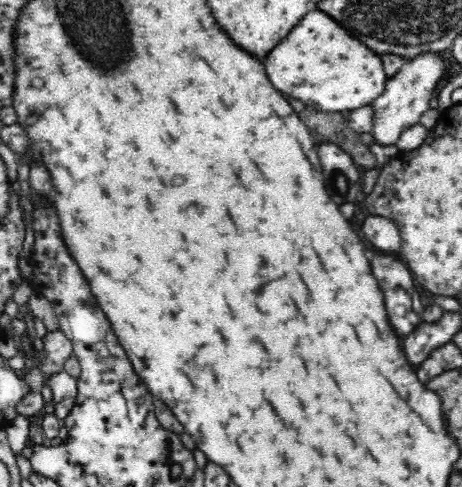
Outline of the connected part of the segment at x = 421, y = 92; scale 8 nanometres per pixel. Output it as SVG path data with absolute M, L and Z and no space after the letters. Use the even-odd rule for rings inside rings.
M427 52L406 60L400 66L399 72L389 78L385 92L373 102L375 114L371 134L374 136L374 142L383 146L396 144L399 135L407 127L419 123L423 113L430 109L429 102L435 94L434 88L437 88L437 82L443 78L443 74L445 62L440 54Z

